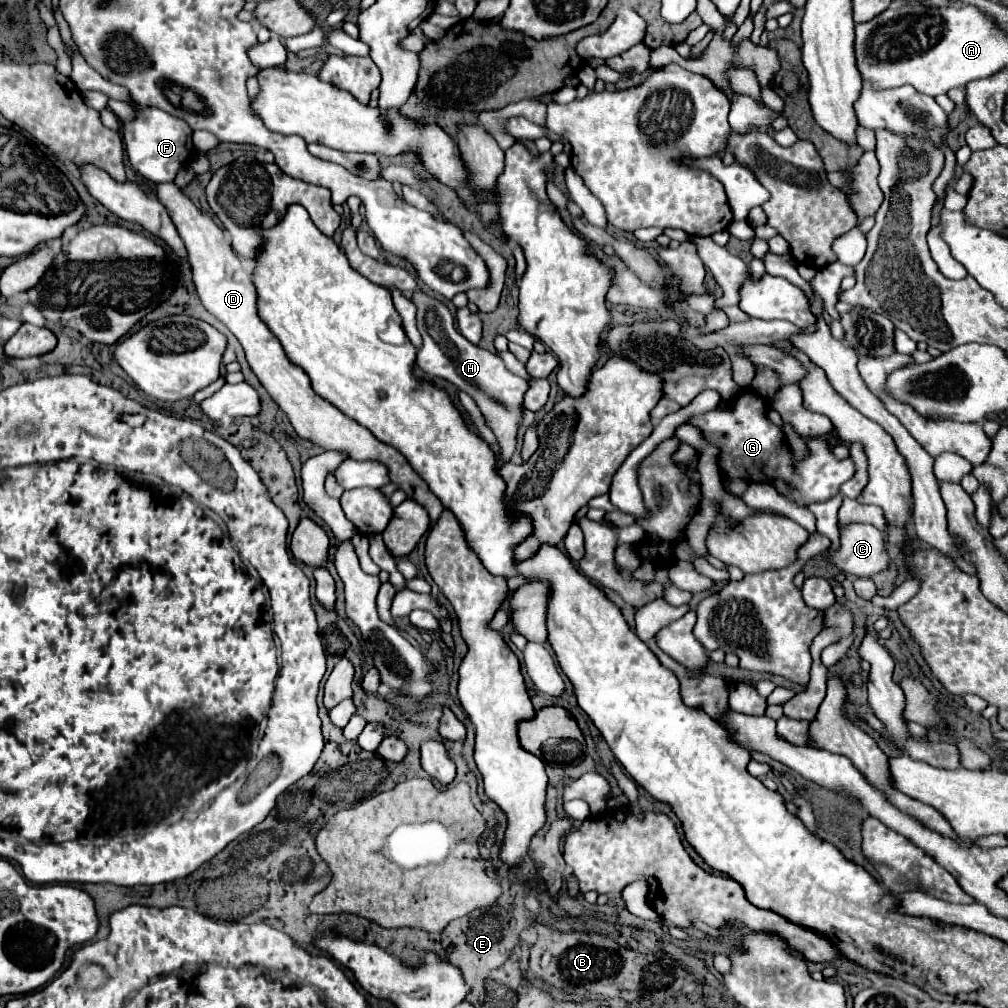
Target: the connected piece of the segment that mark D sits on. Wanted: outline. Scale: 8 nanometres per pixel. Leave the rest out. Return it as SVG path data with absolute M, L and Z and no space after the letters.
M173 182L169 184L155 184L155 196L165 204L187 252L189 252L189 264L193 268L193 282L197 288L197 294L201 298L201 304L217 318L221 320L241 342L247 362L255 376L259 378L261 386L269 392L269 396L275 400L275 404L287 414L291 426L295 432L311 440L313 444L321 446L323 450L335 450L345 454L347 458L353 460L377 460L389 468L389 480L399 486L407 494L407 498L419 502L431 518L431 526L439 520L443 512L441 500L427 488L425 480L417 476L417 472L409 466L405 456L397 452L395 448L379 442L367 428L361 428L357 422L341 414L333 404L329 404L325 398L317 396L311 388L311 380L307 372L301 370L301 366L293 364L289 356L285 354L281 342L269 326L259 318L257 312L257 288L253 284L253 276L247 274L243 268L241 258L233 252L229 240L225 238L223 230L209 218L205 216Z

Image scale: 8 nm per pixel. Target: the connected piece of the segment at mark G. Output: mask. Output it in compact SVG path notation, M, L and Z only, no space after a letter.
M741 390L741 394L735 396L735 400L729 402L727 408L711 410L691 420L693 426L701 428L713 442L719 444L719 468L725 482L731 478L745 478L749 482L773 482L775 478L783 478L795 488L791 500L799 506L835 496L839 492L839 486L853 476L853 462L849 458L837 460L829 452L825 440L811 438L807 442L809 456L795 464L791 448L781 440L781 430L765 418L765 412L765 400L757 392Z

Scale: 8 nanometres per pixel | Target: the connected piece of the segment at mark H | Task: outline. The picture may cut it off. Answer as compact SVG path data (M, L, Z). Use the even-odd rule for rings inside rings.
M415 290L411 300L417 308L417 328L423 336L423 346L417 352L417 366L429 376L455 384L475 400L487 426L499 440L501 460L509 460L517 446L517 430L523 420L523 396L529 390L529 382L511 374L497 354L491 354L463 338L455 326L453 312L441 300L427 296L421 290Z

